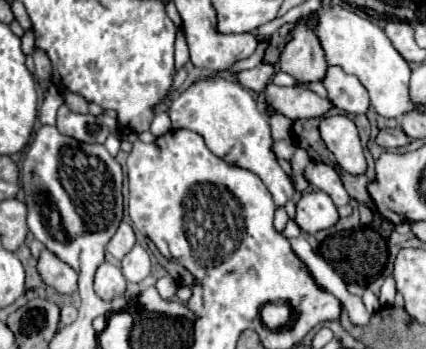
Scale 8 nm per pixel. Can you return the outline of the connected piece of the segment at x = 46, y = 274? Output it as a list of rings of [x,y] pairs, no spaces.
[[[44,249],[38,257],[38,265],[36,265],[42,281],[52,287],[54,291],[62,293],[62,295],[70,295],[78,289],[78,273],[66,265],[64,261],[60,261],[54,253],[50,253],[48,249]]]

